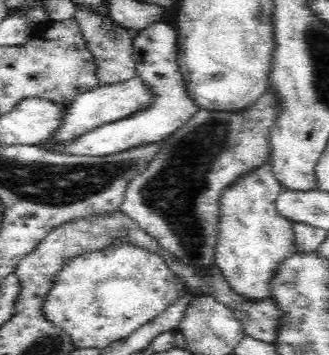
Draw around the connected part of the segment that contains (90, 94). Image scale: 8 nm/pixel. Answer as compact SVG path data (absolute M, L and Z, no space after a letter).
M135 74L129 79L110 83L104 86L99 85L97 88L83 93L71 103L69 107L69 115L65 119L65 127L54 139L65 141L65 139L73 139L73 136L89 131L89 128L97 127L99 124L107 122L119 121L119 119L127 119L137 113L149 111L151 107L155 107L159 99L159 92L155 90L153 84L145 82L143 76Z

